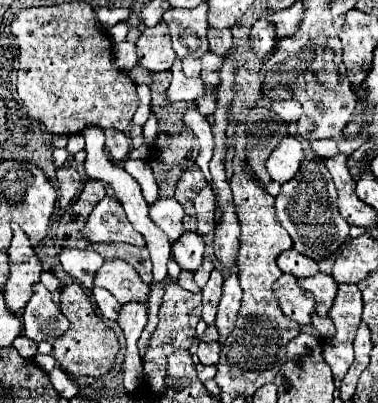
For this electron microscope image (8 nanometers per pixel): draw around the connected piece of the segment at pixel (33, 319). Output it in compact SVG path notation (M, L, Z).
M43 283L33 285L33 297L23 311L23 331L35 343L53 343L57 335L69 329L69 321L53 303L49 289Z

